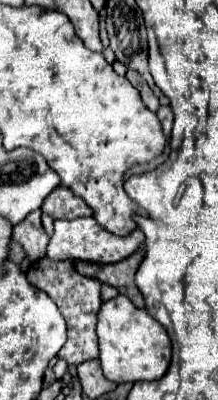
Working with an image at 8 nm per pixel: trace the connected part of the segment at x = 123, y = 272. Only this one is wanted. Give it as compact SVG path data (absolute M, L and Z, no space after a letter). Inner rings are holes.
M140 248L126 260L118 264L92 264L92 262L74 262L74 270L82 272L82 276L94 276L102 284L114 286L120 294L128 296L136 306L144 304L142 294L138 292L138 286L134 284L134 274L138 270L138 264L144 260L146 250Z

